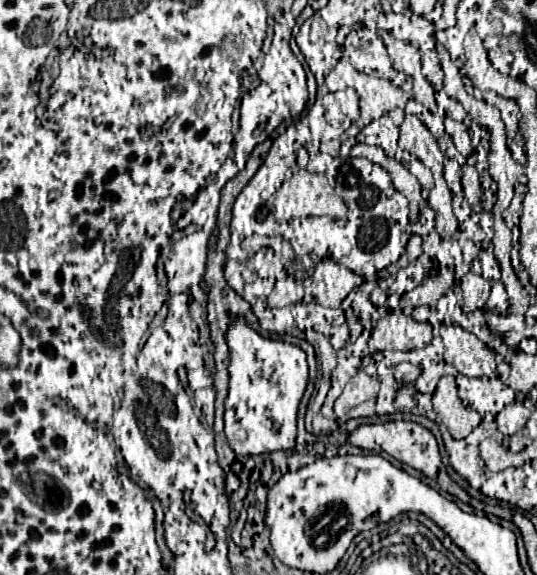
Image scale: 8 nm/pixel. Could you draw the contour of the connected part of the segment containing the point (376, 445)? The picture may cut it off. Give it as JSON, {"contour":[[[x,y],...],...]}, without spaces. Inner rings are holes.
{"contour":[[[386,422],[386,424],[372,424],[372,426],[360,426],[358,430],[354,430],[348,438],[354,446],[362,448],[362,450],[372,450],[372,452],[386,452],[390,456],[394,456],[398,462],[404,462],[408,466],[412,466],[414,470],[422,472],[424,476],[428,476],[430,480],[438,482],[438,486],[442,490],[446,490],[448,494],[460,498],[462,502],[470,502],[470,494],[464,492],[454,480],[450,480],[450,476],[446,474],[446,468],[442,464],[442,458],[440,458],[440,452],[438,452],[438,442],[434,438],[434,434],[416,424],[416,422]]]}

